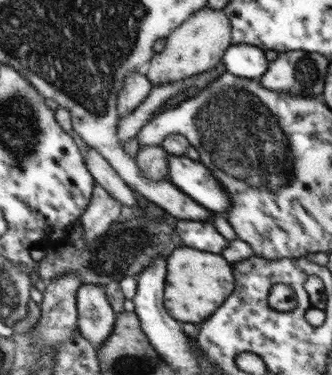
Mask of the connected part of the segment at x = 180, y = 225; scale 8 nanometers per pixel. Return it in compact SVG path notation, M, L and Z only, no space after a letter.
M177 220L175 230L183 238L183 244L189 248L197 248L203 252L213 252L213 254L221 254L221 250L227 248L227 240L209 222Z

